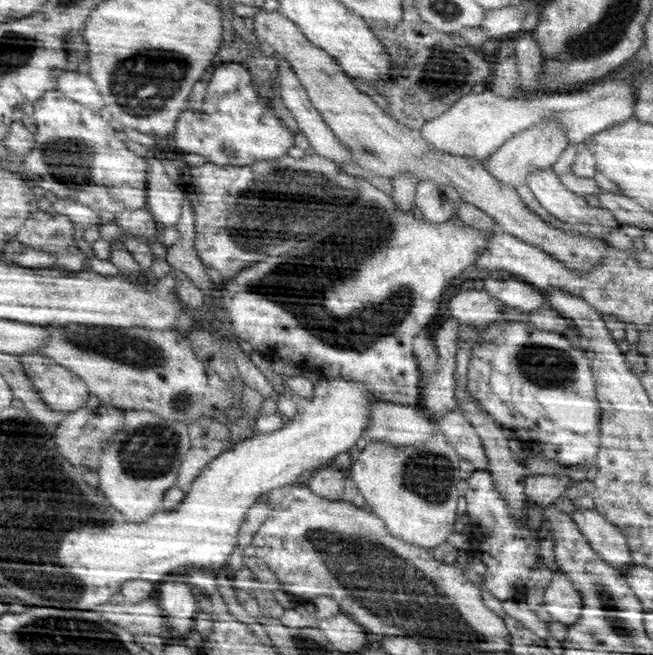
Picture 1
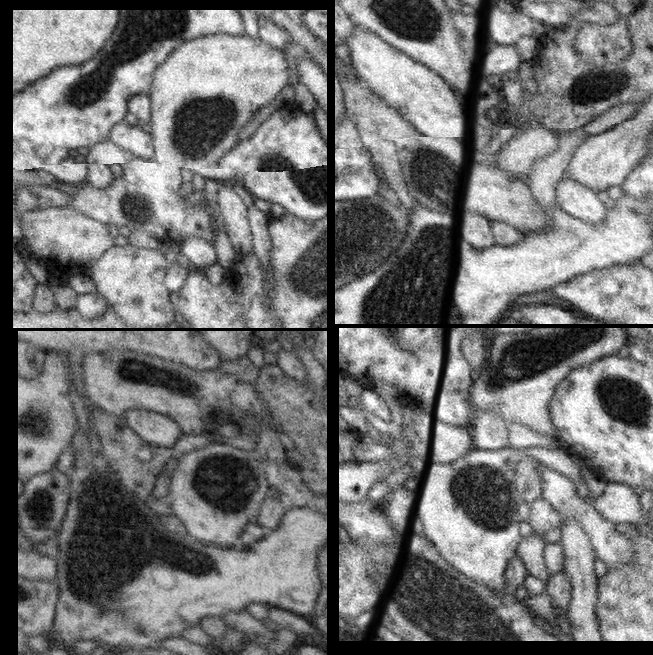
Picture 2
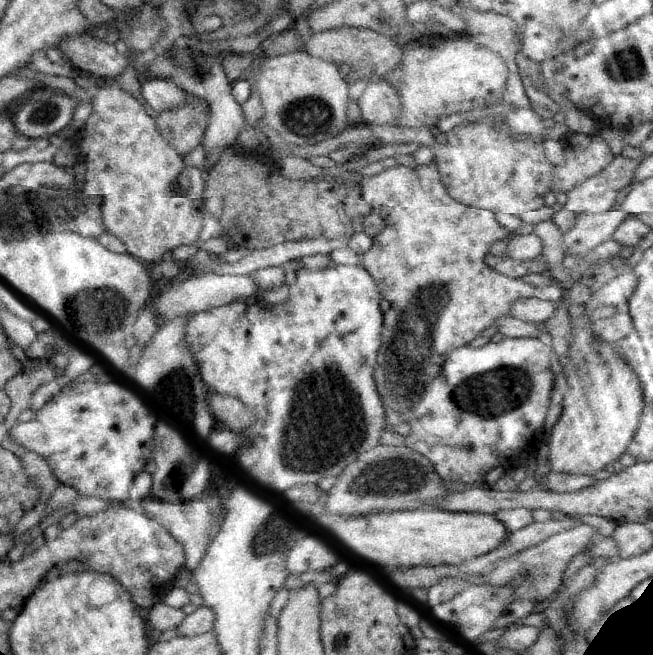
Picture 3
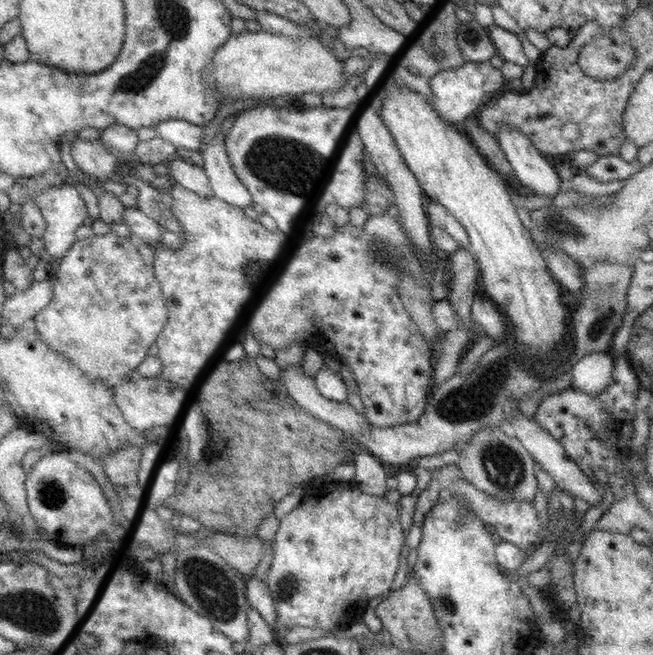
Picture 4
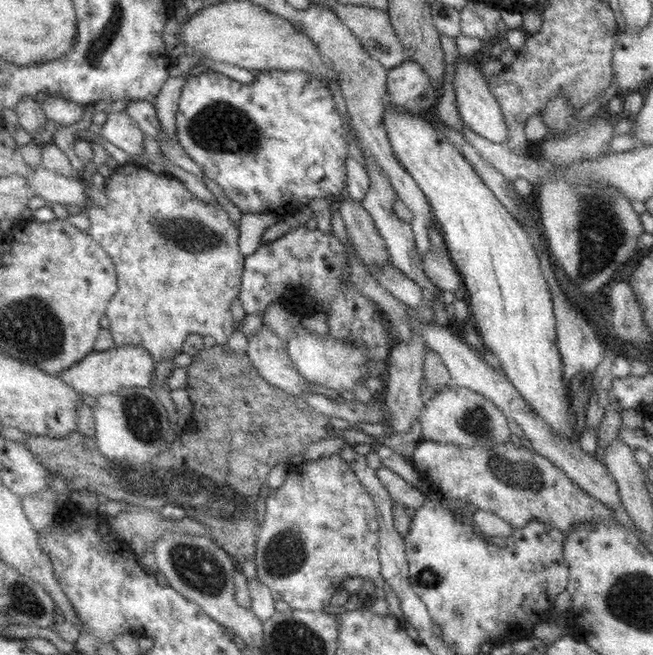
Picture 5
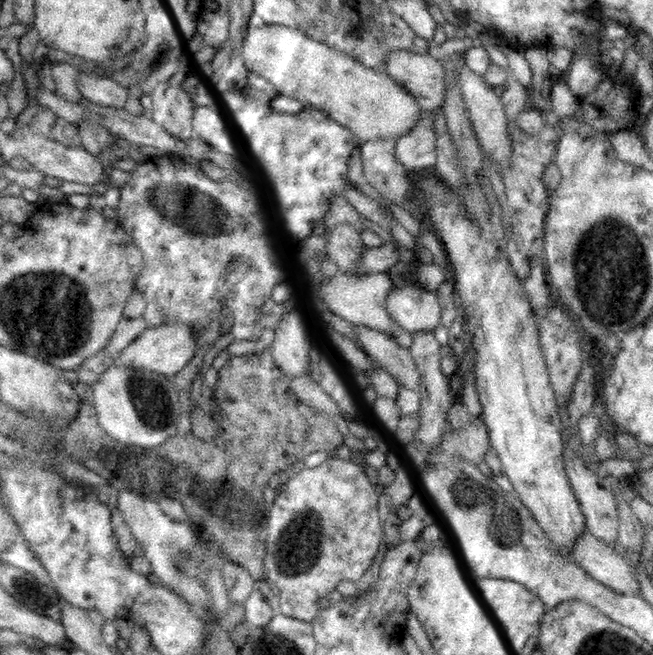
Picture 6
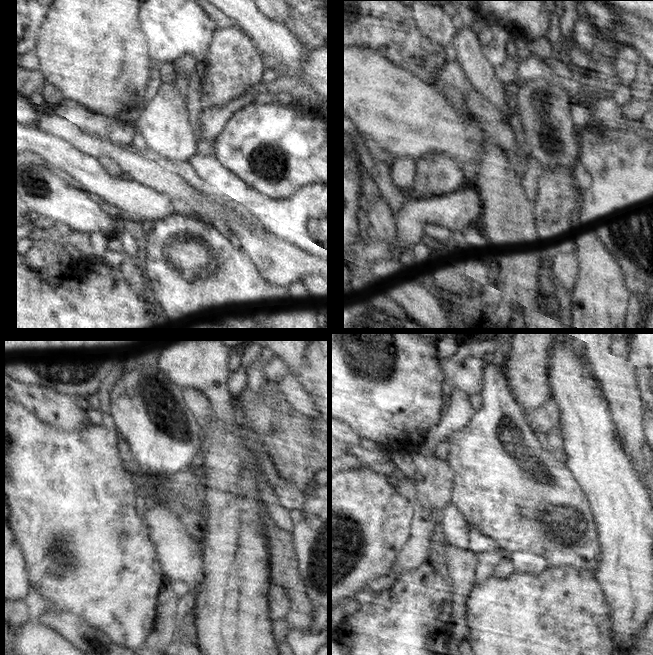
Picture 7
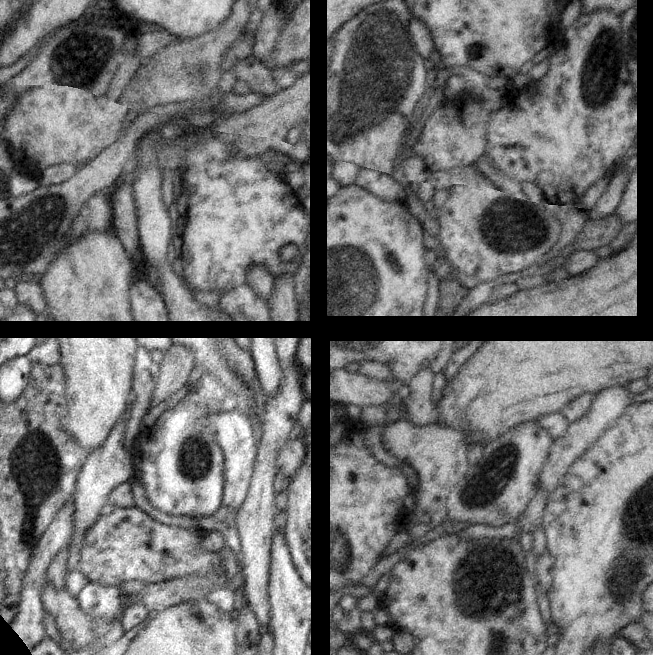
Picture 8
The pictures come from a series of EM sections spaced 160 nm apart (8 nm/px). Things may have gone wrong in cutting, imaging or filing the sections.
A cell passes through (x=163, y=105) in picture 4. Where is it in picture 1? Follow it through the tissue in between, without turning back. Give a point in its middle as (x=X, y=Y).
(x=16, y=62)

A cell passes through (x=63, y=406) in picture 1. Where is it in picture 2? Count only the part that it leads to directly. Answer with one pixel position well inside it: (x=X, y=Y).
(x=158, y=430)

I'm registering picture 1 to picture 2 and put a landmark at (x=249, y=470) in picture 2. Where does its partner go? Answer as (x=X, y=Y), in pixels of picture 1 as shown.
(x=166, y=431)

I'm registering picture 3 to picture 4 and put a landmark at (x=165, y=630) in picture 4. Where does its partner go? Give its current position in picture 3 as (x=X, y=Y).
(x=178, y=2)

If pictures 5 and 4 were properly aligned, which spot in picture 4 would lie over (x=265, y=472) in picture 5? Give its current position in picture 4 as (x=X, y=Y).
(x=280, y=491)

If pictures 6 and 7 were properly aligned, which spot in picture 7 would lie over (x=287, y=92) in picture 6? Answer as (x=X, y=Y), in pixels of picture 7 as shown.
(x=312, y=99)

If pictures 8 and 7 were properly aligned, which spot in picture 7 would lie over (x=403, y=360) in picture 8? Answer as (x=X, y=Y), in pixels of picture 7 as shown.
(x=297, y=367)

